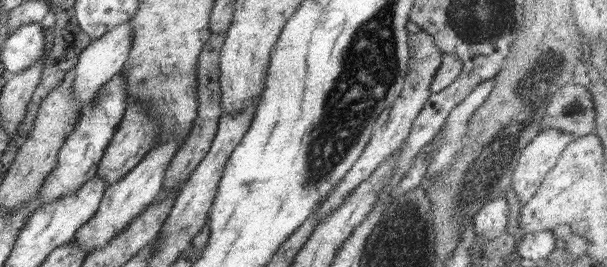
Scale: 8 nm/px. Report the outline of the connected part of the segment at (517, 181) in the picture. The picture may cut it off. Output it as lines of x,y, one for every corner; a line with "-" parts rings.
541,129
530,144
525,146
511,184
521,207
531,197
538,195
542,180
557,164
573,139
572,134
557,129

